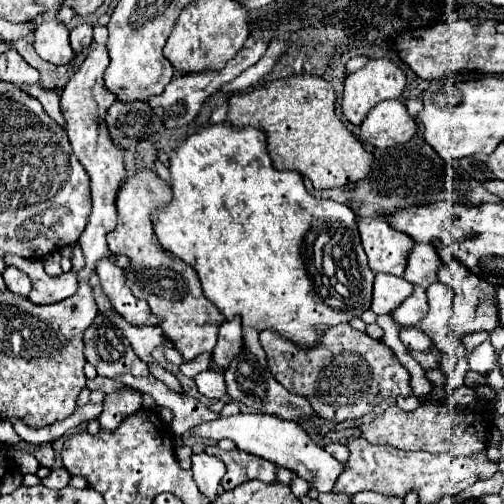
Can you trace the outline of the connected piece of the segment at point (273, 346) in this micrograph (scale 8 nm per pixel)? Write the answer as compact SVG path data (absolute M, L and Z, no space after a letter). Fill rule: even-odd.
M339 324L321 330L321 342L311 348L301 348L293 340L277 334L275 330L263 330L259 340L267 352L267 362L273 376L293 394L305 396L313 410L327 420L343 422L347 418L359 418L373 410L373 406L387 396L409 396L409 372L397 362L393 352L369 334Z

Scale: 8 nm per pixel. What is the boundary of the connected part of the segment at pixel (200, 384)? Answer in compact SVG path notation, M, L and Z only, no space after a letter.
M205 370L205 372L201 372L201 374L195 376L195 384L197 384L197 390L199 390L203 396L211 398L211 400L221 398L221 396L227 392L225 382L223 382L223 374L219 374L219 372Z

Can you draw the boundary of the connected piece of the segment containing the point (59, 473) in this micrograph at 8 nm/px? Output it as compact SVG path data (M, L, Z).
M53 468L53 472L47 478L43 478L43 486L53 488L53 490L61 490L69 484L69 480L71 480L71 474L65 468Z

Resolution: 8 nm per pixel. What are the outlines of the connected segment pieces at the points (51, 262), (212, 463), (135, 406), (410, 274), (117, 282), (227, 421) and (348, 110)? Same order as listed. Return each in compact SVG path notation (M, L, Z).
M54 252L52 254L49 254L51 256L45 256L43 258L43 267L45 272L49 274L49 276L56 277L63 273L63 270L61 269L60 262L62 256L59 252Z
M205 452L201 454L195 454L193 458L193 478L199 486L199 492L209 500L213 502L219 494L217 494L217 488L219 488L219 482L225 474L225 464L215 458L215 456L207 456Z
M123 390L115 394L107 394L103 402L103 414L99 416L99 424L103 430L113 430L117 428L127 416L139 412L141 406L141 394Z
M415 242L409 252L409 258L407 258L407 268L405 268L403 278L407 278L411 284L419 284L419 286L427 288L433 282L437 282L439 264L441 264L441 258L435 252L433 244Z
M103 258L97 264L97 276L101 280L101 288L107 294L113 310L121 314L131 324L155 324L157 318L151 314L149 306L135 298L125 284L123 270L111 262L111 258Z
M235 414L229 418L217 418L211 422L197 424L191 430L191 434L201 436L209 442L219 442L221 438L229 438L235 442L235 446L239 450L261 456L277 466L283 466L283 468L297 472L301 478L305 478L319 492L331 492L335 480L343 472L343 464L337 462L323 448L319 448L299 424L283 420L279 416L271 416L271 414Z
M373 58L363 68L359 68L357 72L353 72L345 78L345 90L343 90L343 98L341 98L343 116L351 124L359 126L375 104L379 104L383 100L389 100L389 98L401 98L403 88L405 88L403 70L395 62L391 62L389 58Z

